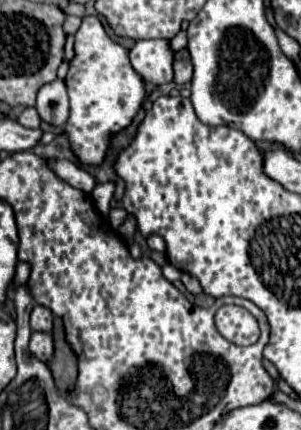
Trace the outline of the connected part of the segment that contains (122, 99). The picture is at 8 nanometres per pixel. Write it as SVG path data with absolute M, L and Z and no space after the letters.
M84 17L76 33L74 59L66 75L66 89L70 97L70 117L64 131L70 149L86 165L102 165L114 135L122 133L138 115L144 103L144 81L132 69L128 51L112 41L98 17Z

